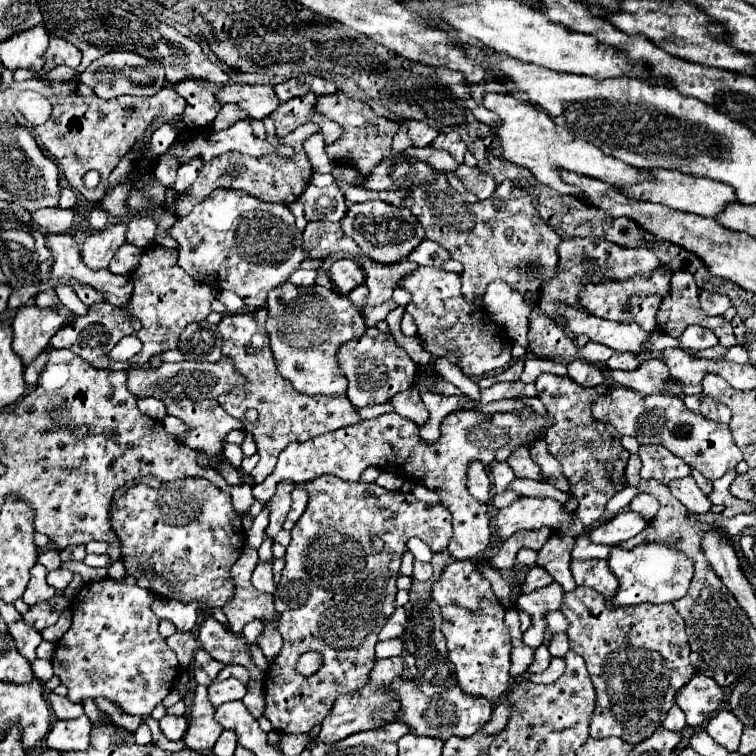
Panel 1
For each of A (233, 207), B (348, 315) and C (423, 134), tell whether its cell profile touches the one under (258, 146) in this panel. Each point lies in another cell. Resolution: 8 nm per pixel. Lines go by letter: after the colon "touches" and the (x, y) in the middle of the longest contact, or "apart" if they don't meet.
A: apart
B: apart
C: apart

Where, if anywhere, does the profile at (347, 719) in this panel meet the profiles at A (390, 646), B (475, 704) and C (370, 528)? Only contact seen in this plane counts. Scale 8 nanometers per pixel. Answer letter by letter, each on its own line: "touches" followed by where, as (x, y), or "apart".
A: touches (388, 657)
B: touches (396, 695)
C: touches (349, 692)

